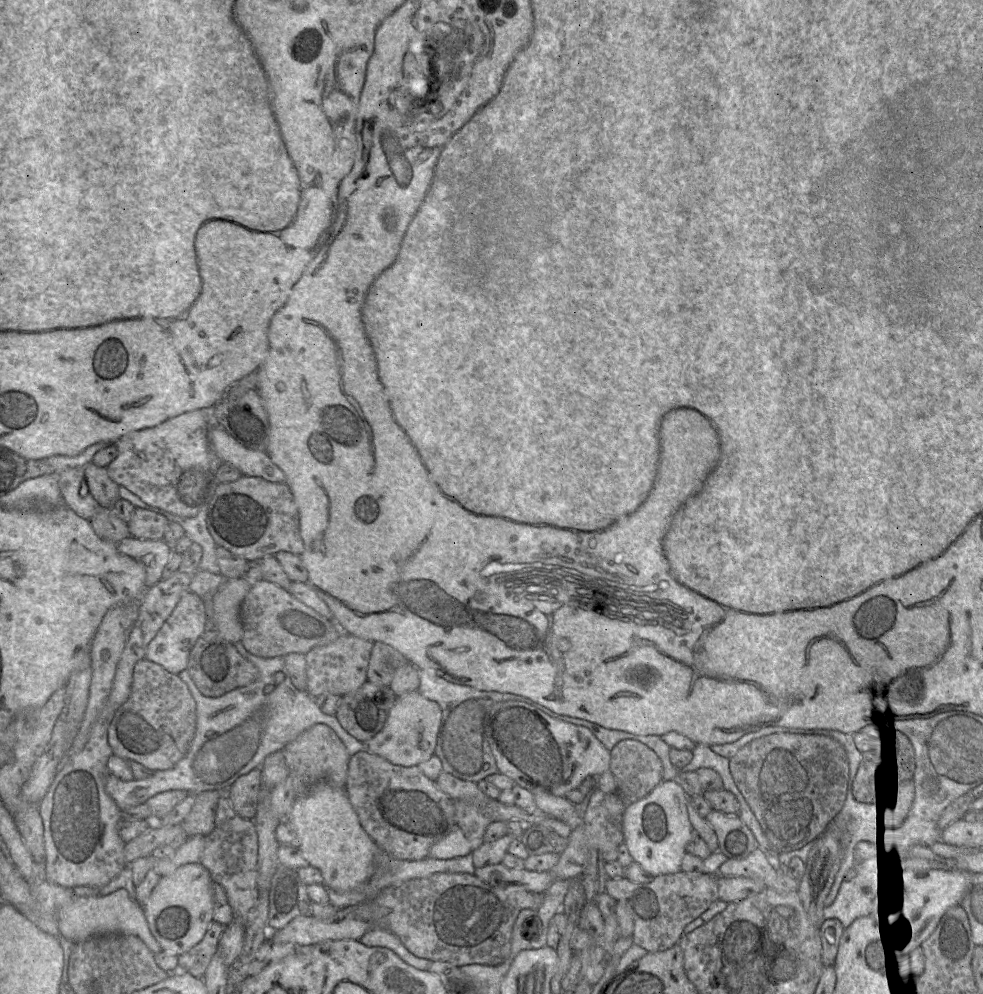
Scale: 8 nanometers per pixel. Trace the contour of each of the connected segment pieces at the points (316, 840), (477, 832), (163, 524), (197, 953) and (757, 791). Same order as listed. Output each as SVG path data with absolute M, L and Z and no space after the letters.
M318 782L298 797L285 818L299 839L299 849L309 866L320 870L323 885L336 891L363 886L376 869L378 846L360 824L345 788Z
M454 800L454 806L456 824L465 834L471 849L476 850L483 845L485 831L493 821L470 802Z
M135 508L127 523L130 536L137 539L163 540L170 521L153 511Z
M213 921L202 940L189 951L178 956L178 965L182 971L203 978L212 957L217 952L224 930L225 925Z
M767 735L743 746L729 759L729 767L735 785L777 854L798 850L819 838L842 809L847 795L849 765L845 750L835 739L826 735Z

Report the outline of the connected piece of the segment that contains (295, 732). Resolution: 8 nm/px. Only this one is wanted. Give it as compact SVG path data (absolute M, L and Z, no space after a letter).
M241 641L235 646L244 658L258 668L258 679L220 697L207 697L199 691L188 669L181 671L177 676L186 683L196 703L195 736L185 756L168 770L153 771L148 778L128 781L109 774L106 791L122 810L144 804L154 795L169 790L185 790L189 793L229 791L237 778L261 768L267 756L281 750L316 724L330 727L342 740L350 756L365 749L365 744L350 735L335 715L323 713L315 698L293 685L283 656L262 658L251 654Z

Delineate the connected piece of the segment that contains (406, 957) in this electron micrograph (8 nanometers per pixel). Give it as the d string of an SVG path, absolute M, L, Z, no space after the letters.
M376 927L366 932L359 941L369 947L384 947L396 953L404 962L410 966L428 971L431 961L415 956L409 951L401 940L392 932Z

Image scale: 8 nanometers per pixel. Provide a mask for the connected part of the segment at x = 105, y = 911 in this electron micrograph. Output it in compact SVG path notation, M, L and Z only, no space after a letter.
M118 889L108 895L74 896L56 911L56 920L61 935L71 941L83 941L93 936L121 933L139 937L154 953L162 948L151 933L141 904L133 899L126 889Z

